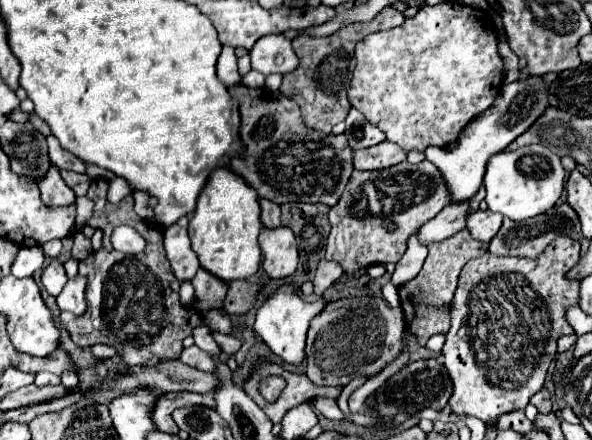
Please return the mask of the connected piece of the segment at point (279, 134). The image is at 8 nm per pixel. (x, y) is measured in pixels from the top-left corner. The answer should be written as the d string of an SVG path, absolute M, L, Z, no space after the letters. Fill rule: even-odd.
M222 47L216 75L226 87L230 87L230 95L238 99L240 105L240 139L244 145L244 153L236 159L232 157L230 167L240 177L244 177L258 191L260 197L266 197L278 205L304 201L324 203L332 207L340 199L354 169L352 149L366 149L386 139L386 135L376 125L366 121L366 117L358 109L350 109L346 117L346 137L312 131L310 141L310 129L304 125L300 109L296 107L296 103L292 103L292 99L288 99L280 91L270 91L266 87L248 89L244 85L236 85L240 83L240 75L236 69L234 47Z

